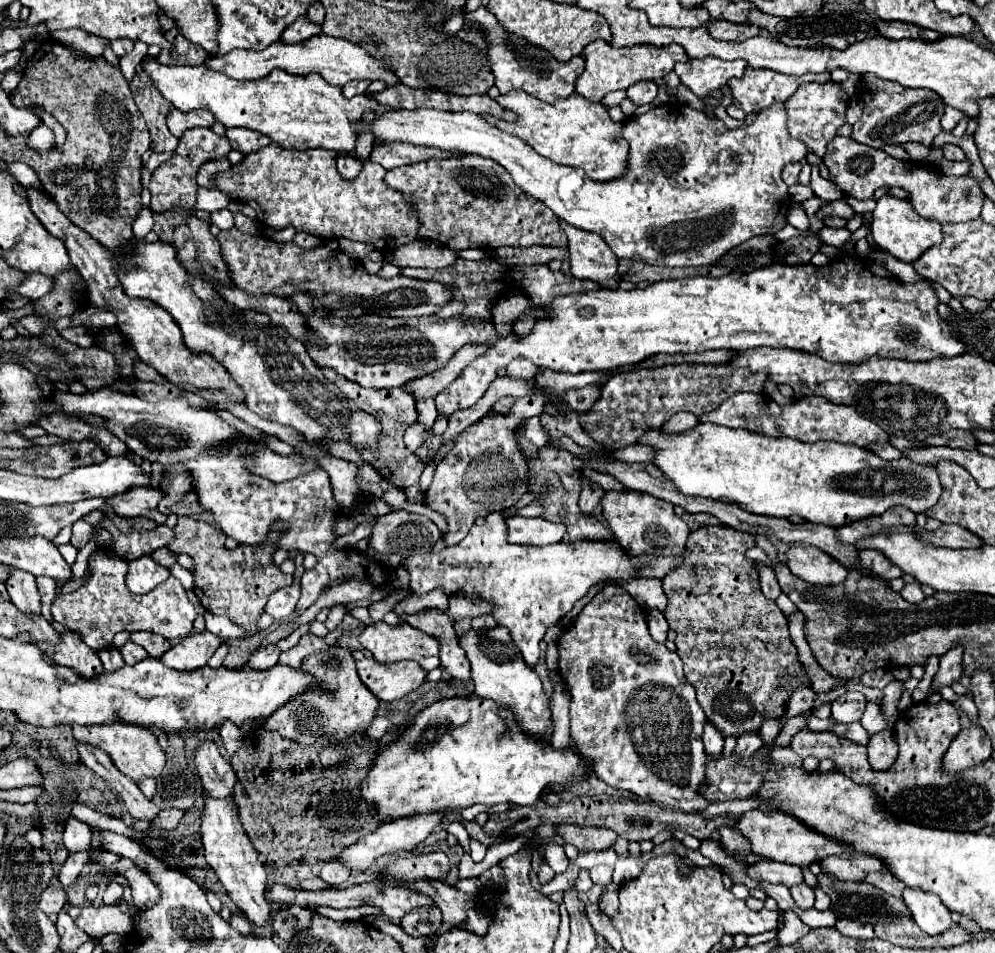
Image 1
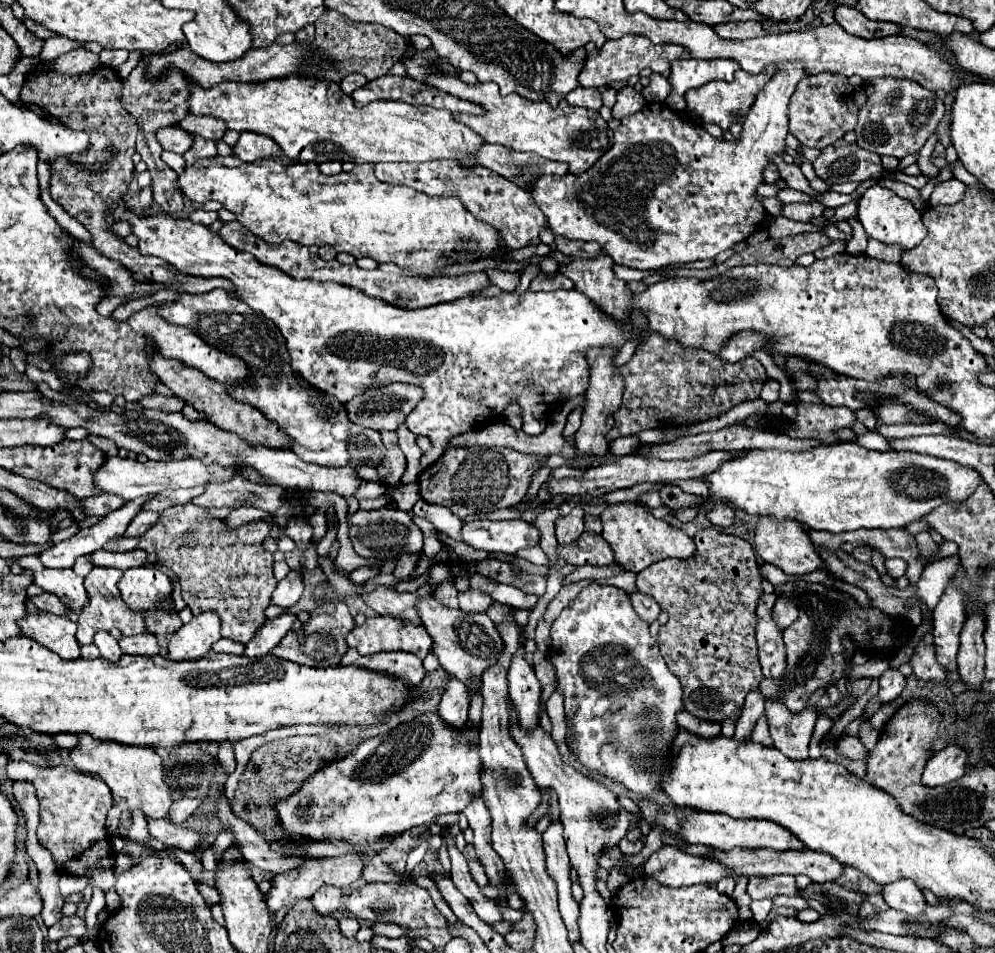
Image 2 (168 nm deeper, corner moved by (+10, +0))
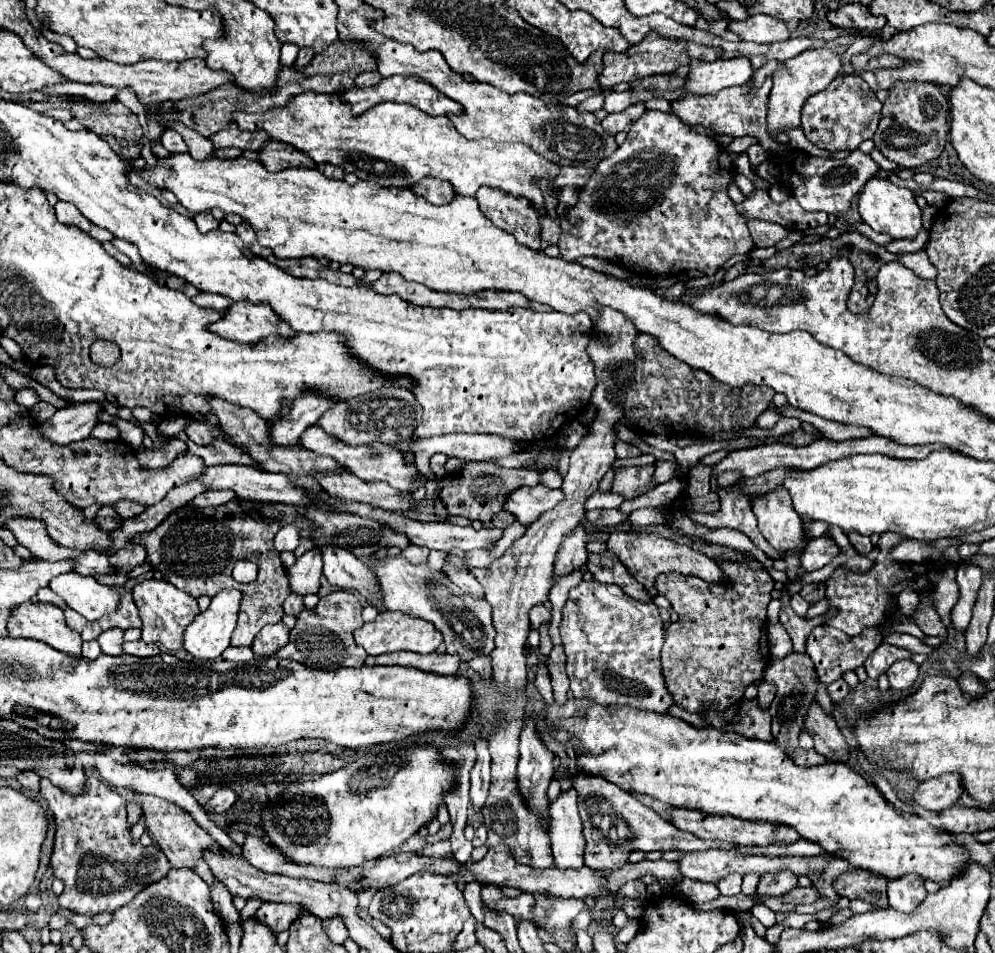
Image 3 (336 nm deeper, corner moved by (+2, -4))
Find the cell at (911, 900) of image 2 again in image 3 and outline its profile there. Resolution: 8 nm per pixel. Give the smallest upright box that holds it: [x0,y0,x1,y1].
[888,874,926,912]

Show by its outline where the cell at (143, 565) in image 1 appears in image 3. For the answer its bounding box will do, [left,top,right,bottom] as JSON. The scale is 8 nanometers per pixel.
[132,580,200,652]

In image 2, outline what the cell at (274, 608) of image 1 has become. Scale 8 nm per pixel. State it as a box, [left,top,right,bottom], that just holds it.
[270,570,304,608]

